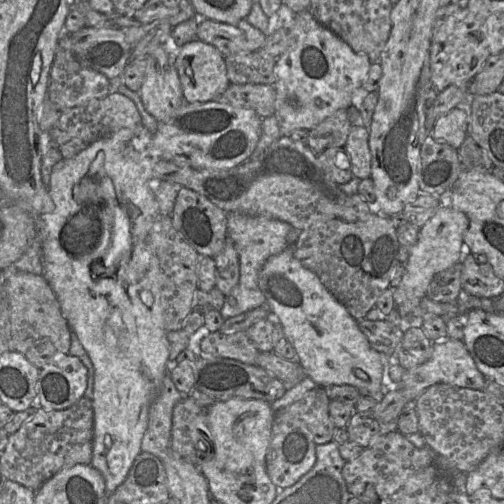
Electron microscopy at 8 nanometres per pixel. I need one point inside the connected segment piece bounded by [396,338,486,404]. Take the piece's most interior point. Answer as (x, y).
(451, 363)

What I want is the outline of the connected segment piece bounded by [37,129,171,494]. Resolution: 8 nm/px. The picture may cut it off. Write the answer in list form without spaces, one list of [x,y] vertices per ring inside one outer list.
[[[130,129],[116,131],[93,142],[75,157],[59,161],[52,169],[47,188],[54,210],[37,218],[43,276],[94,366],[94,429],[90,465],[102,474],[108,494],[124,482],[141,452],[150,406],[162,387],[168,366],[171,366],[160,293],[157,293],[157,285],[149,285],[146,277],[152,258],[149,234],[161,214],[151,189],[151,180],[153,167],[161,158],[149,157],[148,149],[136,152],[130,146],[135,136]]]

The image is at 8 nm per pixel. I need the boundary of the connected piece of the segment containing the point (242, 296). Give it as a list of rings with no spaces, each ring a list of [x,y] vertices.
[[[227,212],[227,236],[233,241],[238,254],[239,281],[225,296],[225,302],[220,310],[224,320],[265,304],[265,296],[258,286],[258,274],[269,257],[289,247],[287,235],[291,228],[290,224],[268,216]]]

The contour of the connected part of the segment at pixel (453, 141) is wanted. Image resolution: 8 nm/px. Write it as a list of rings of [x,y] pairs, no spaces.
[[[454,108],[436,121],[431,135],[438,143],[458,150],[468,136],[468,123],[468,113],[464,109]]]

